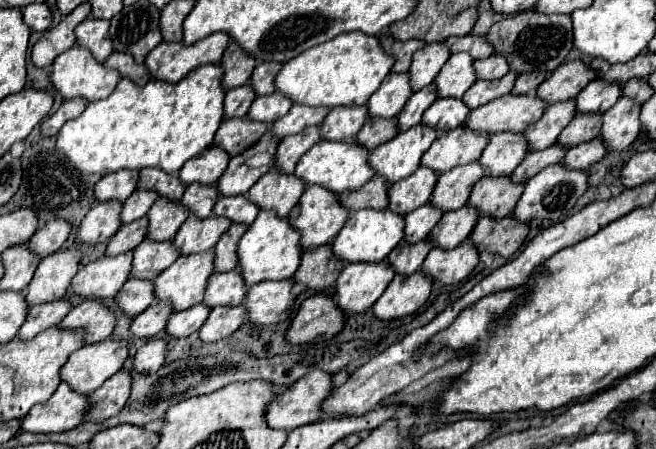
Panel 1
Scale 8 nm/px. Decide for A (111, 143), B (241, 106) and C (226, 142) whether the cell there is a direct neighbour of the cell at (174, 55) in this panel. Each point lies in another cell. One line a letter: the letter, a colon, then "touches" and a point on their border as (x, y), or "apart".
A: touches (186, 75)
B: apart
C: apart

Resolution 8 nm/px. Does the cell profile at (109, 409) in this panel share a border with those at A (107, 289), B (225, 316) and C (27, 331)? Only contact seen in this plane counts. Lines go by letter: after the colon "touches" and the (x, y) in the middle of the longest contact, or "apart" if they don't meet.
A: apart
B: apart
C: apart

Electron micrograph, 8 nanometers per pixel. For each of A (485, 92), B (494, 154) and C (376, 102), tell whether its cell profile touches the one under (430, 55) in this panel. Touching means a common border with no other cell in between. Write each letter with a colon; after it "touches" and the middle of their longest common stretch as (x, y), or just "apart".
A: apart
B: apart
C: touches (410, 81)

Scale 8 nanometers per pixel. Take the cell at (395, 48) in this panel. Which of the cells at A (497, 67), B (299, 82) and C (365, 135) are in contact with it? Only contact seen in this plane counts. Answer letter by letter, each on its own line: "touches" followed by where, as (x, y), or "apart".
A: apart
B: touches (387, 51)
C: apart

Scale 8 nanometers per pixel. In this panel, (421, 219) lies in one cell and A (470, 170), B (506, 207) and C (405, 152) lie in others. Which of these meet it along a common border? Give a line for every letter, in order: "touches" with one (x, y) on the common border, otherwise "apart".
A: touches (436, 207)
B: apart
C: apart

